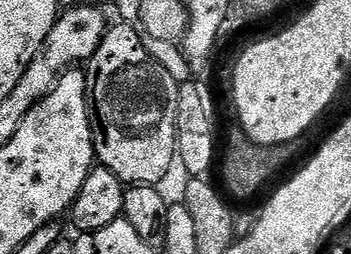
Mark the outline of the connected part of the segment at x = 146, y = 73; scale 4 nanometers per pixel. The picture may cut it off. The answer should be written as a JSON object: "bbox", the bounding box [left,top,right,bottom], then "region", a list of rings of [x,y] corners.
{"bbox":[86,22,180,185],"region":[[[126,22],[109,26],[98,49],[86,64],[88,80],[88,116],[92,126],[92,144],[99,166],[110,169],[125,185],[156,185],[177,162],[176,114],[180,108],[180,84],[142,45],[142,37]]]}

